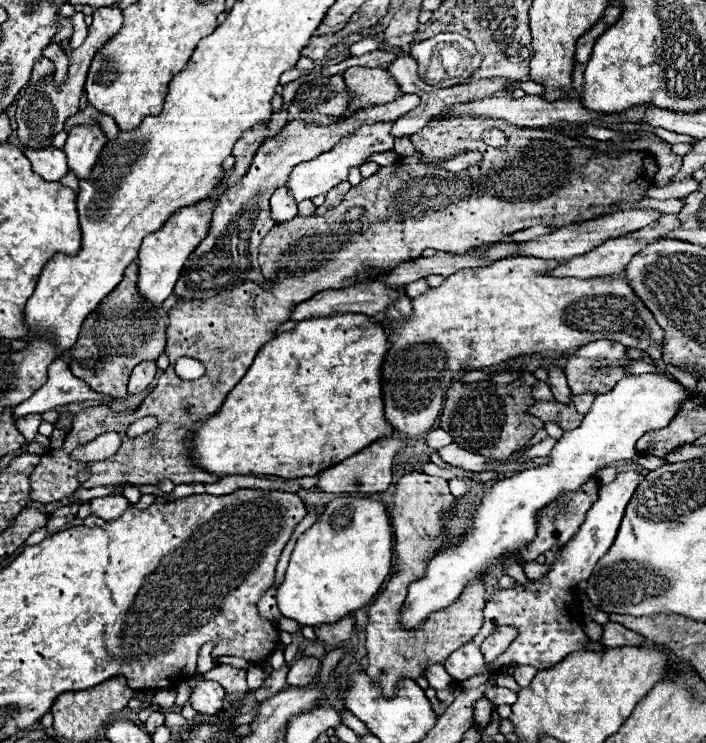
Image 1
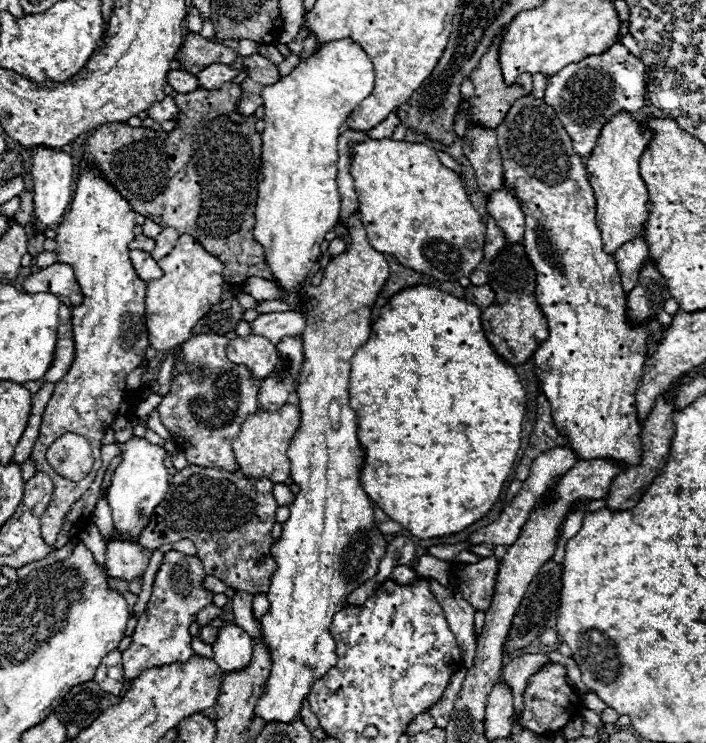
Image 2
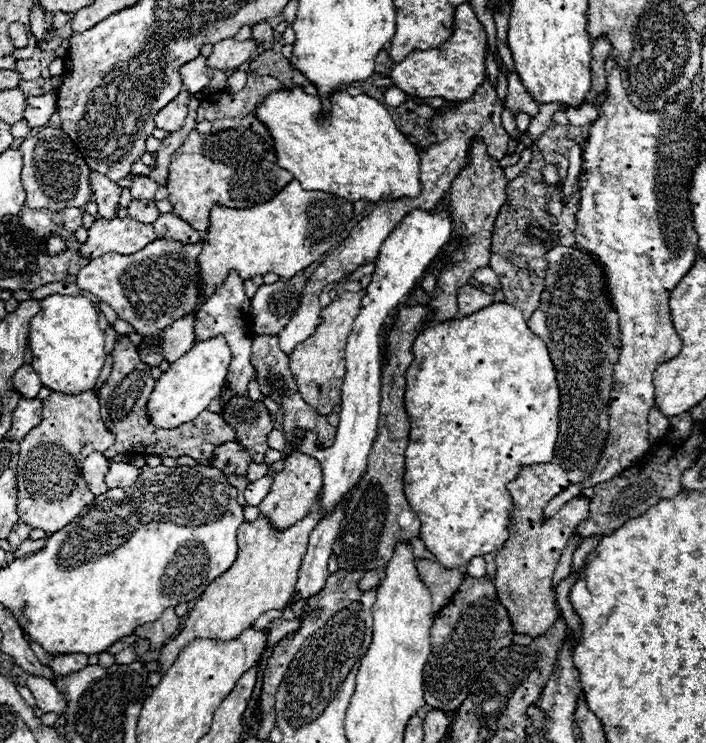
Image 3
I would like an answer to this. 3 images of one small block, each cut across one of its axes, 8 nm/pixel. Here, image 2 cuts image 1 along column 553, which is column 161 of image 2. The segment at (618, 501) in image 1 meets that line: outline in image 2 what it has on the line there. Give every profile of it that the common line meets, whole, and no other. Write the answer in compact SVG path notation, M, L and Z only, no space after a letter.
M176 550L166 552L164 562L156 574L152 598L146 604L144 614L138 618L138 626L132 634L132 644L128 650L122 652L124 660L124 678L136 678L148 668L160 668L176 662L188 662L194 656L190 646L192 636L188 632L190 624L196 622L200 608L212 604L214 594L204 590L202 582L206 572L202 562L196 556L184 556Z

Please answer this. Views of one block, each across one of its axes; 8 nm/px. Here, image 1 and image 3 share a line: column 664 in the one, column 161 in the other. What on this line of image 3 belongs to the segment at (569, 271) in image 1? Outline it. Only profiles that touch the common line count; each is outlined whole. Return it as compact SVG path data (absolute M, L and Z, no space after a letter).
M174 212L160 214L158 220L154 222L154 228L156 228L156 232L160 232L162 238L172 238L182 244L196 244L196 242L202 242L206 236L206 234L194 230L186 220L182 220Z

